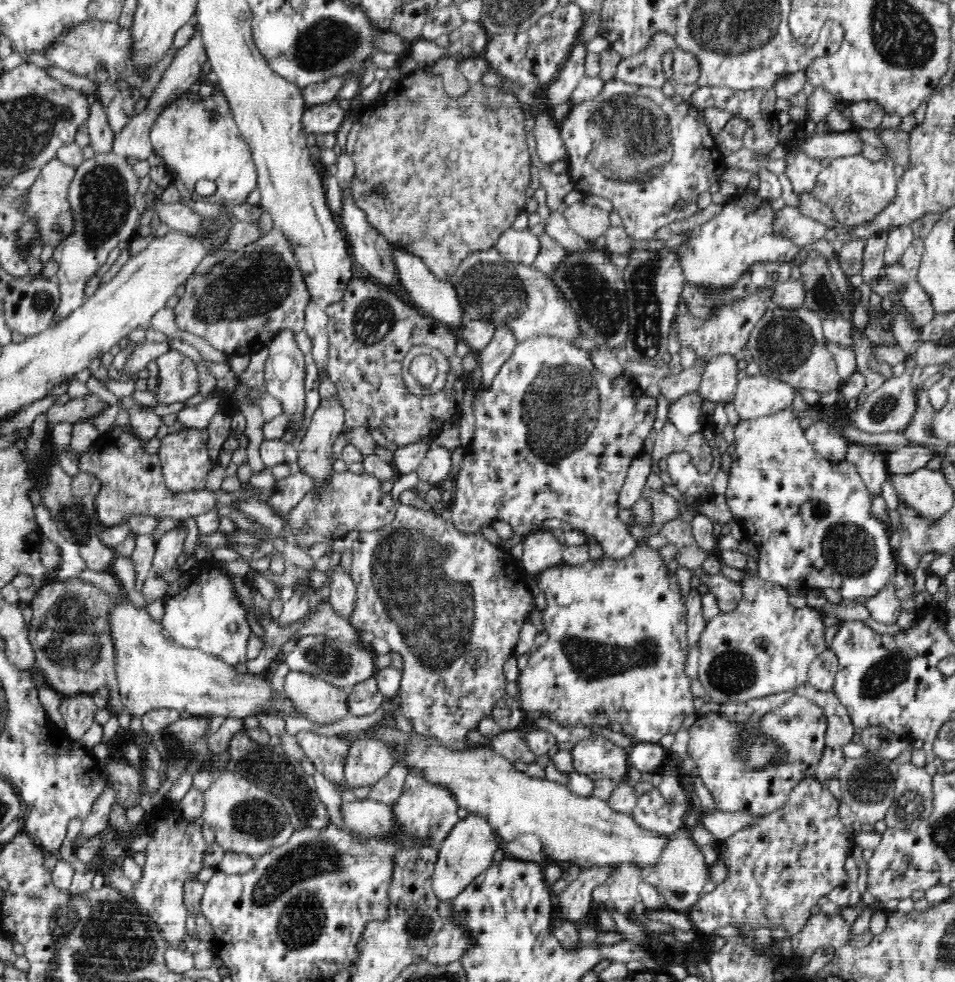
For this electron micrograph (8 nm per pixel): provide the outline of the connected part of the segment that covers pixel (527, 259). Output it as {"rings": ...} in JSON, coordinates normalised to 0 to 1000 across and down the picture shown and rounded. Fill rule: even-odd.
{"rings":[[[532,233],[520,243],[518,252],[534,267],[558,270],[565,257],[565,243],[553,233]]]}

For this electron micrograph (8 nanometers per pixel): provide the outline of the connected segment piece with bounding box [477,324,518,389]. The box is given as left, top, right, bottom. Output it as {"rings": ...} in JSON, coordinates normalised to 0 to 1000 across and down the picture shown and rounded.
{"rings":[[[524,331],[518,335],[515,346],[501,359],[503,374],[499,388],[503,395],[511,395],[524,375],[536,364],[541,351],[540,343],[533,332]]]}

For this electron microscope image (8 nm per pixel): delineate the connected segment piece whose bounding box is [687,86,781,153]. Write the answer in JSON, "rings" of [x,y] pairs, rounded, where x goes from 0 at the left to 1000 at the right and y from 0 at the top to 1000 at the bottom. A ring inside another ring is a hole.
{"rings":[[[754,88],[733,90],[719,102],[725,109],[735,114],[739,110],[754,110],[766,119],[781,123],[783,128],[782,136],[778,141],[778,150],[788,156],[806,156],[816,147],[815,136],[818,128],[814,124],[813,103],[814,97],[810,91],[790,90],[777,93]]]}

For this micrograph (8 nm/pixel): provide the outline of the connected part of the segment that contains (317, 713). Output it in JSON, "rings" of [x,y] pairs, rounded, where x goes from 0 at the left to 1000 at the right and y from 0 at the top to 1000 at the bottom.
{"rings":[[[306,682],[297,689],[296,700],[298,709],[306,714],[311,725],[327,735],[350,737],[365,725],[365,704],[351,700],[349,697],[337,692],[337,689]]]}

